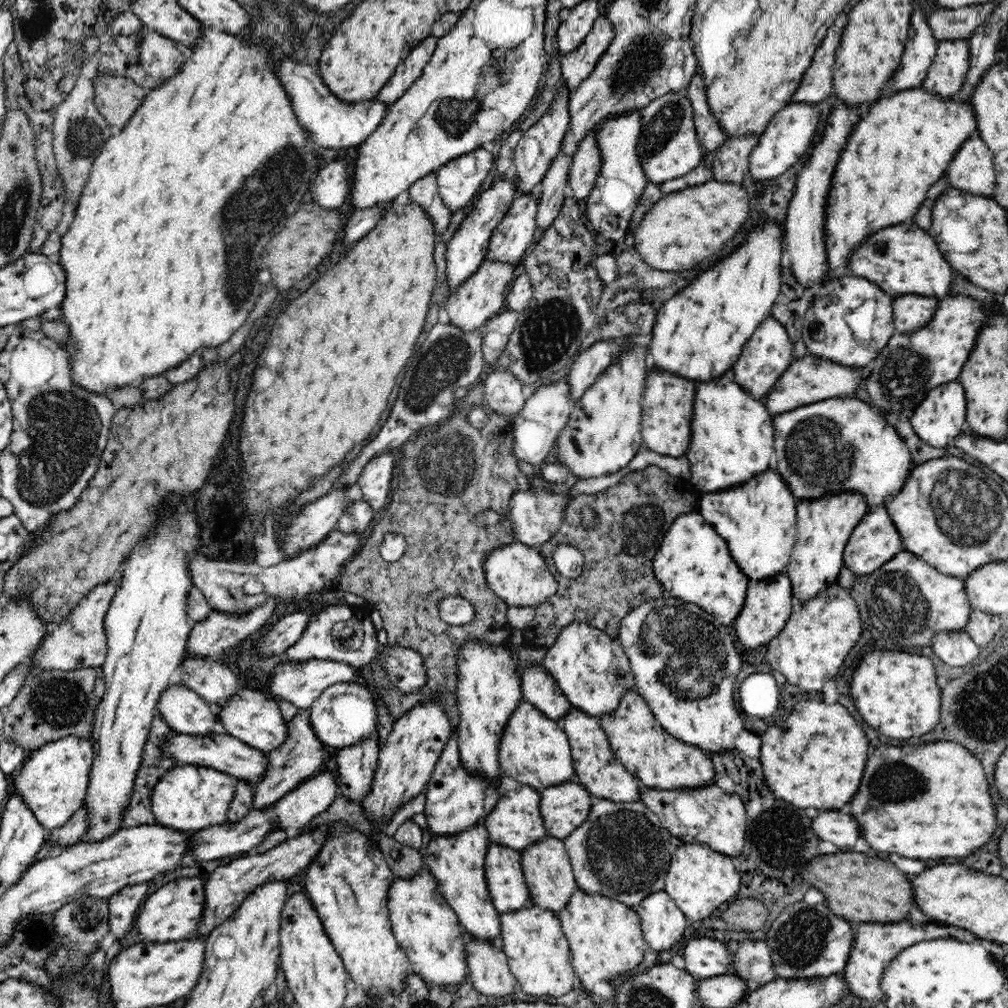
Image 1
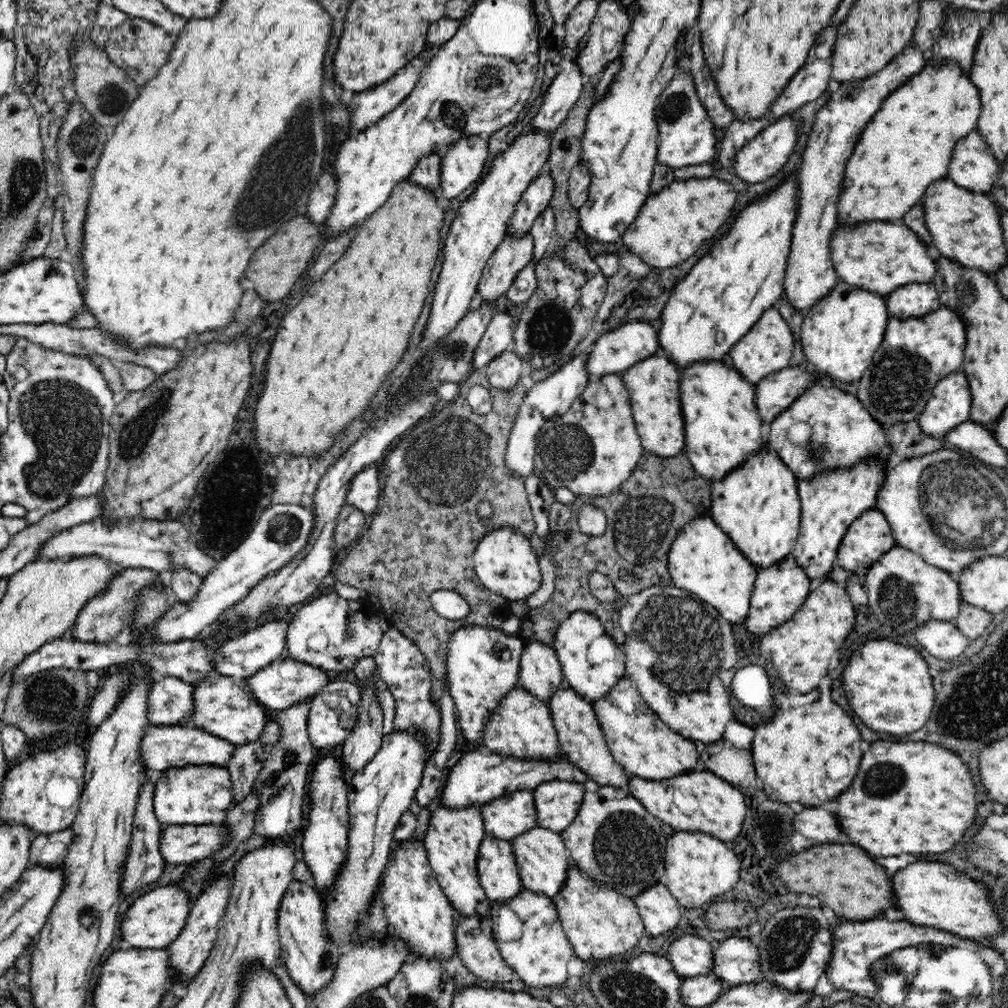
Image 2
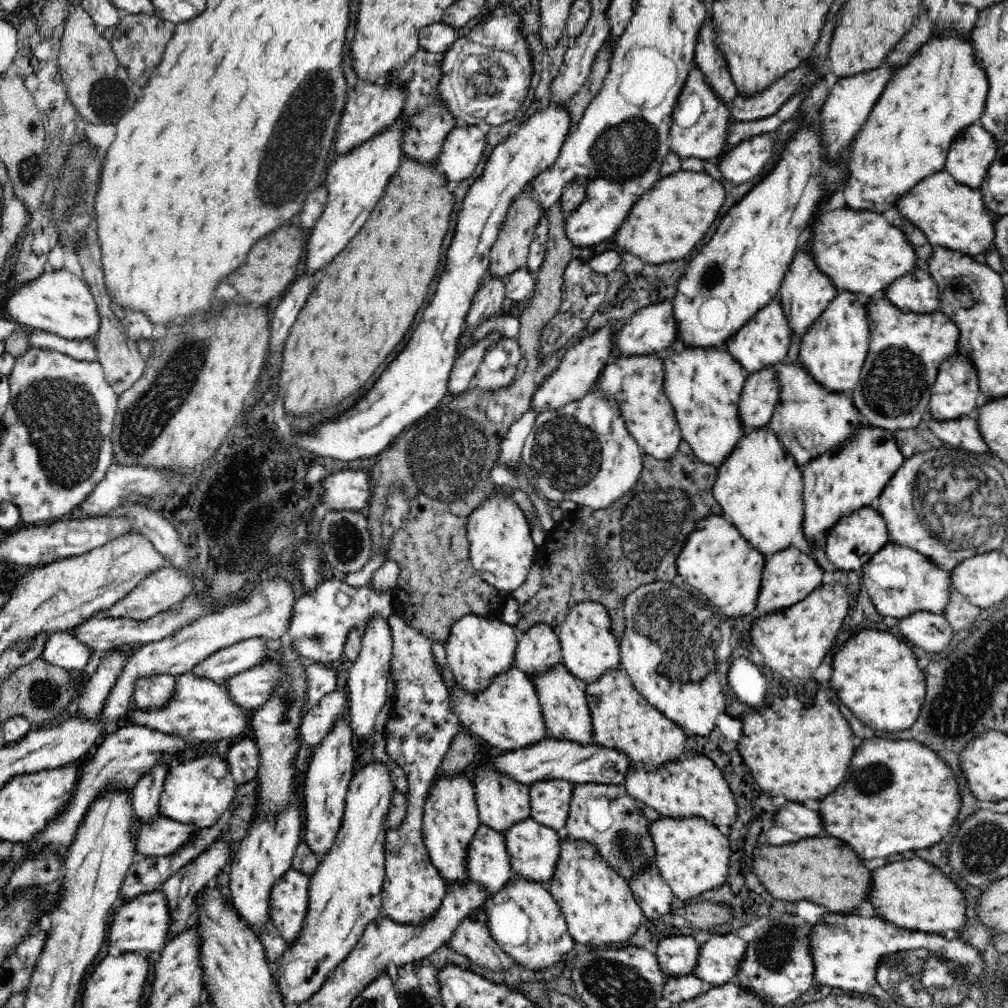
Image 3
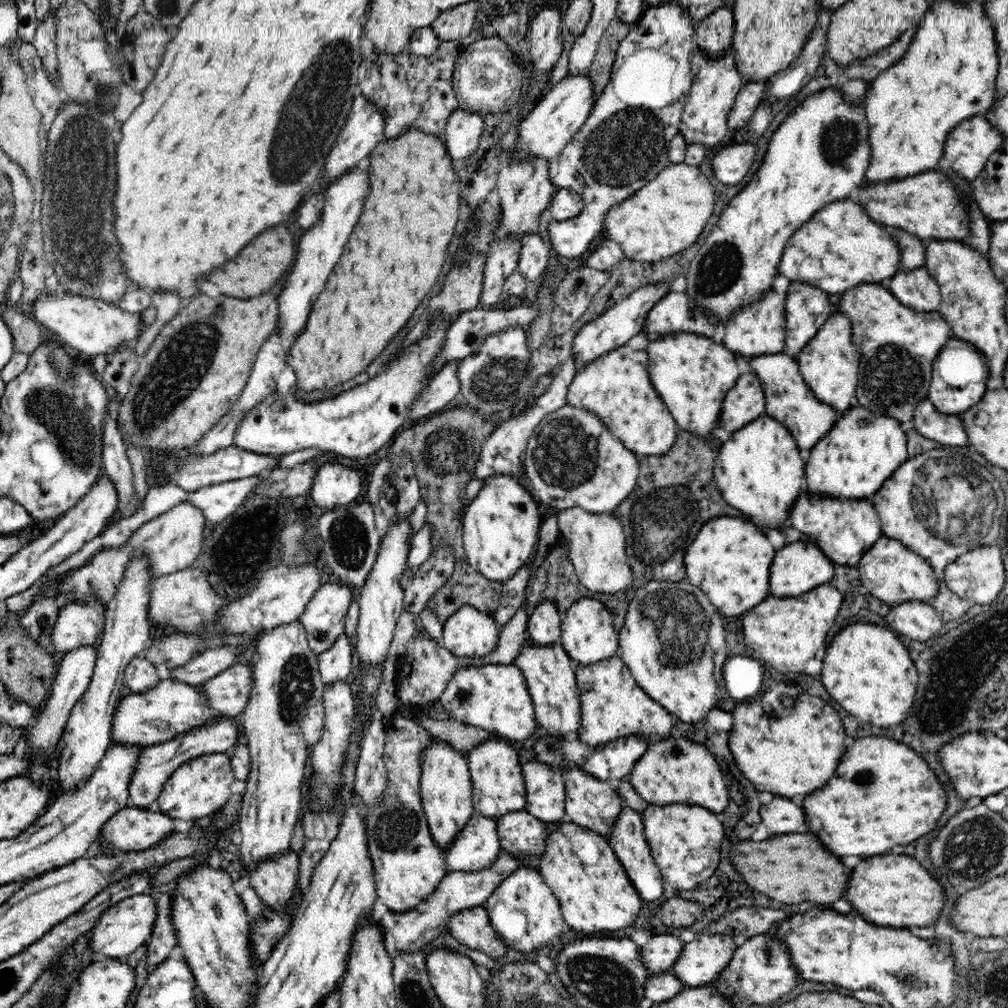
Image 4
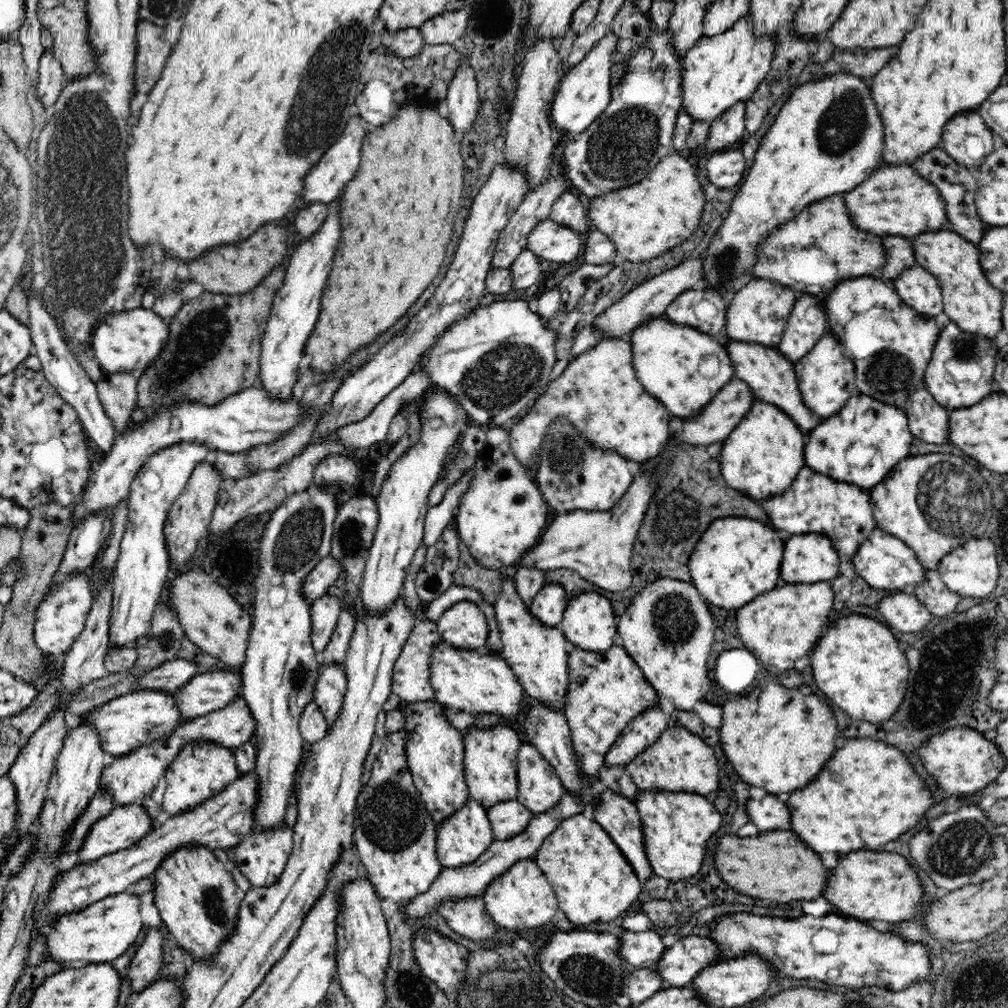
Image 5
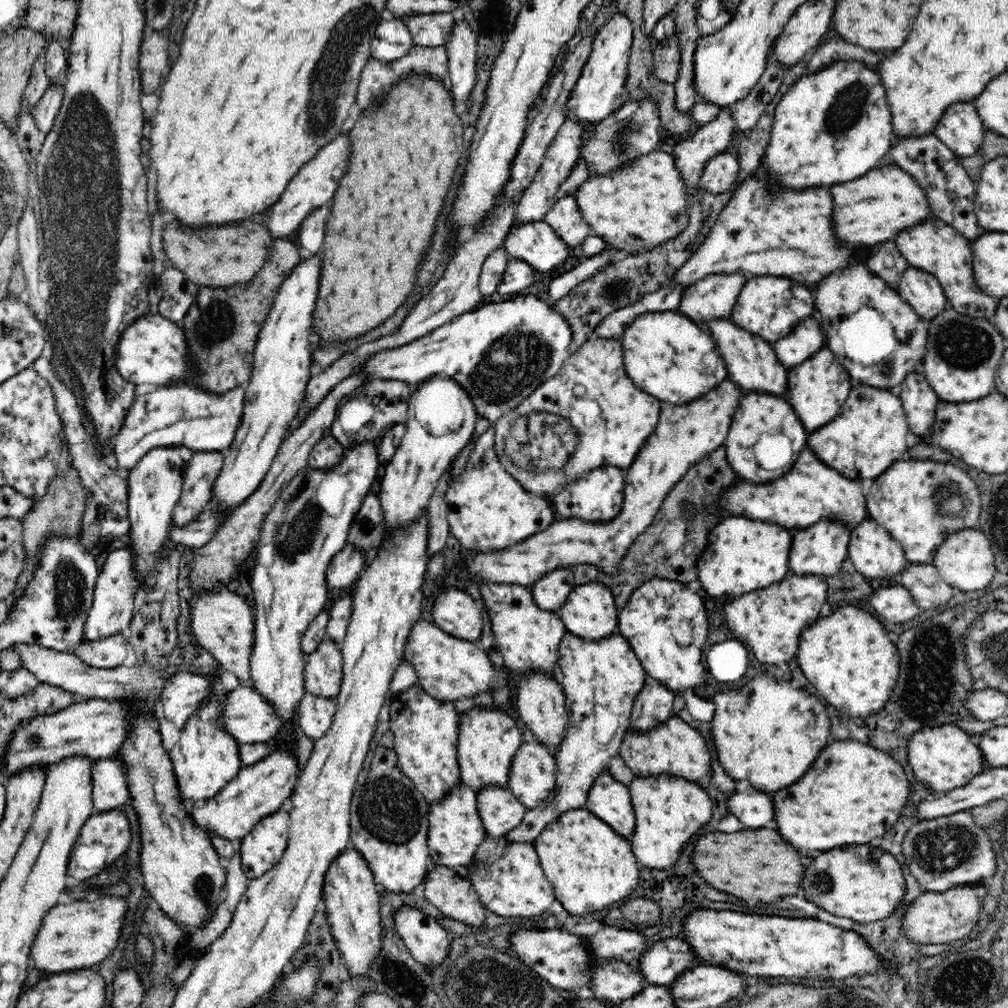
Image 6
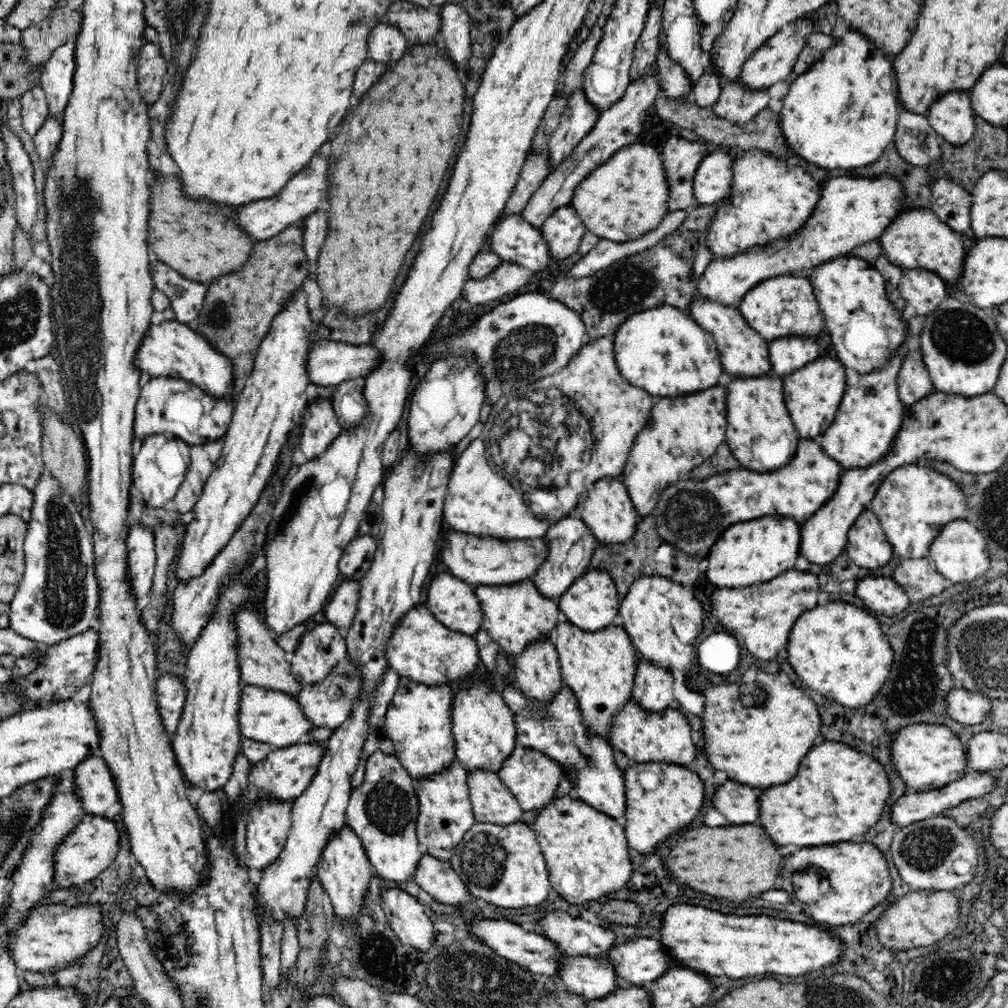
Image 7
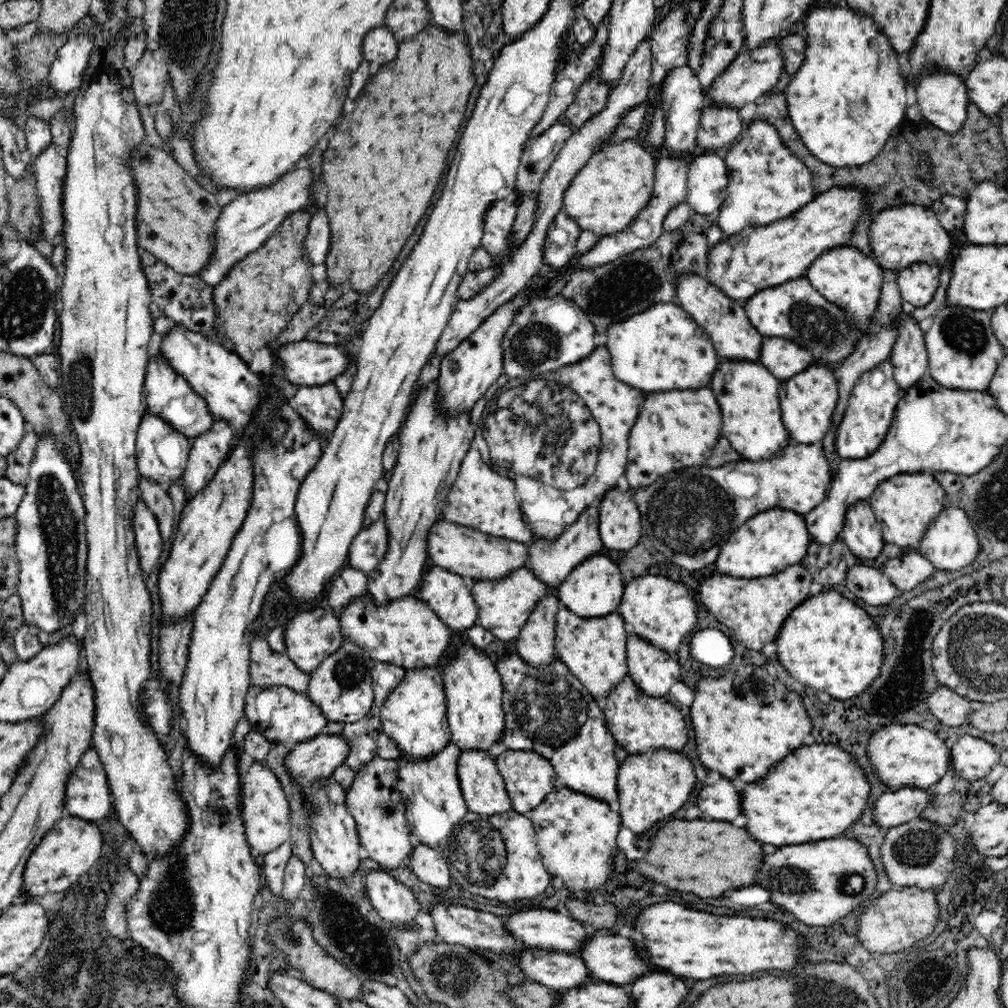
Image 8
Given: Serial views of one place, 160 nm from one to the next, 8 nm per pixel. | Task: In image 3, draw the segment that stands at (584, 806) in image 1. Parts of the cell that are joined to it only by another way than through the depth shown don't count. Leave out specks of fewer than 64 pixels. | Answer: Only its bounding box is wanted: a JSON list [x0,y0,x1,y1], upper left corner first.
[530,780,573,835]

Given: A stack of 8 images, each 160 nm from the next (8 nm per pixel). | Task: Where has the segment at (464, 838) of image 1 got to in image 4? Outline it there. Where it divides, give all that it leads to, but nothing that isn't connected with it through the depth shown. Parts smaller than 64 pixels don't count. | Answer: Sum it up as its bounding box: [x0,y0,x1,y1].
[420,739,476,851]

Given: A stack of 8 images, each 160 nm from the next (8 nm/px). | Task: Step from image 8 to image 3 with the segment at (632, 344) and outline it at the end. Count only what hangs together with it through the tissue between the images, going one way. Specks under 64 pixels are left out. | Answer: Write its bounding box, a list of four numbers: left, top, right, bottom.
[662,346,749,467]

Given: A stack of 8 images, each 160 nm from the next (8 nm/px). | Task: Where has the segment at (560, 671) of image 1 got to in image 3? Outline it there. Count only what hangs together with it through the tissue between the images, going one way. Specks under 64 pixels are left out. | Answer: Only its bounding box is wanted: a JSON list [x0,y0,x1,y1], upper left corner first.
[555,601,621,685]

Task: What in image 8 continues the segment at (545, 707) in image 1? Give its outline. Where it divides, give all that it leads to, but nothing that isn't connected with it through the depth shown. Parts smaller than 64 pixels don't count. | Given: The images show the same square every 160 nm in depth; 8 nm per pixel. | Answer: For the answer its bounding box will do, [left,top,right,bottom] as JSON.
[528,500,604,590]

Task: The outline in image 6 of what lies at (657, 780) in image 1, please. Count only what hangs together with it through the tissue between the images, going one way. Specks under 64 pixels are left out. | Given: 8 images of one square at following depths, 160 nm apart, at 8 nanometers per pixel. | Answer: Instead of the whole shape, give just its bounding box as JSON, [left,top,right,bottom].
[505,632,647,844]

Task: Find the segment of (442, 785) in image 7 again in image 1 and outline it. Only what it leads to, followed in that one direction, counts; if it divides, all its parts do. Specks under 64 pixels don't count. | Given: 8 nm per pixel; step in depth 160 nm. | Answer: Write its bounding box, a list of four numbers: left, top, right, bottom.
[484,843,530,913]

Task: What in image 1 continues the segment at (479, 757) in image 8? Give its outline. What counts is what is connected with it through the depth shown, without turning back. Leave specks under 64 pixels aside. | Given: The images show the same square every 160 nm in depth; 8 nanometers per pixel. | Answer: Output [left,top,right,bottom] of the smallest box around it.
[521,835,578,914]

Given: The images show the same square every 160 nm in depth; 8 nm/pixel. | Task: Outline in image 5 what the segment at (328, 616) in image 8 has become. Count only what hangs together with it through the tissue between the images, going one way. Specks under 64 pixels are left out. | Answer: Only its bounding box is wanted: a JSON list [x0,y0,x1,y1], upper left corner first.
[313,665,346,726]

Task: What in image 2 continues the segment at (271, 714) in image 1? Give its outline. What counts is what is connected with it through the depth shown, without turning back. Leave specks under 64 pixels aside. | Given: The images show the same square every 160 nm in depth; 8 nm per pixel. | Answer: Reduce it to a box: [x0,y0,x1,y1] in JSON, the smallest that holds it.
[185,674,266,745]

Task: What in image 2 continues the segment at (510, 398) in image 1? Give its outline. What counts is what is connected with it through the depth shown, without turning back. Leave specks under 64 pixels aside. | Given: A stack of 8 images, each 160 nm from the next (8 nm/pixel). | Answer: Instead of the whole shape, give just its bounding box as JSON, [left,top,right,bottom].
[484,350,524,390]

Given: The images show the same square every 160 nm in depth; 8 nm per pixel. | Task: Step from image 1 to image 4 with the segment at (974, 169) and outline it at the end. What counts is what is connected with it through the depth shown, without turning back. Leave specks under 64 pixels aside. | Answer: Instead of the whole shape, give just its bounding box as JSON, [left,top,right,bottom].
[943,116,1004,182]

